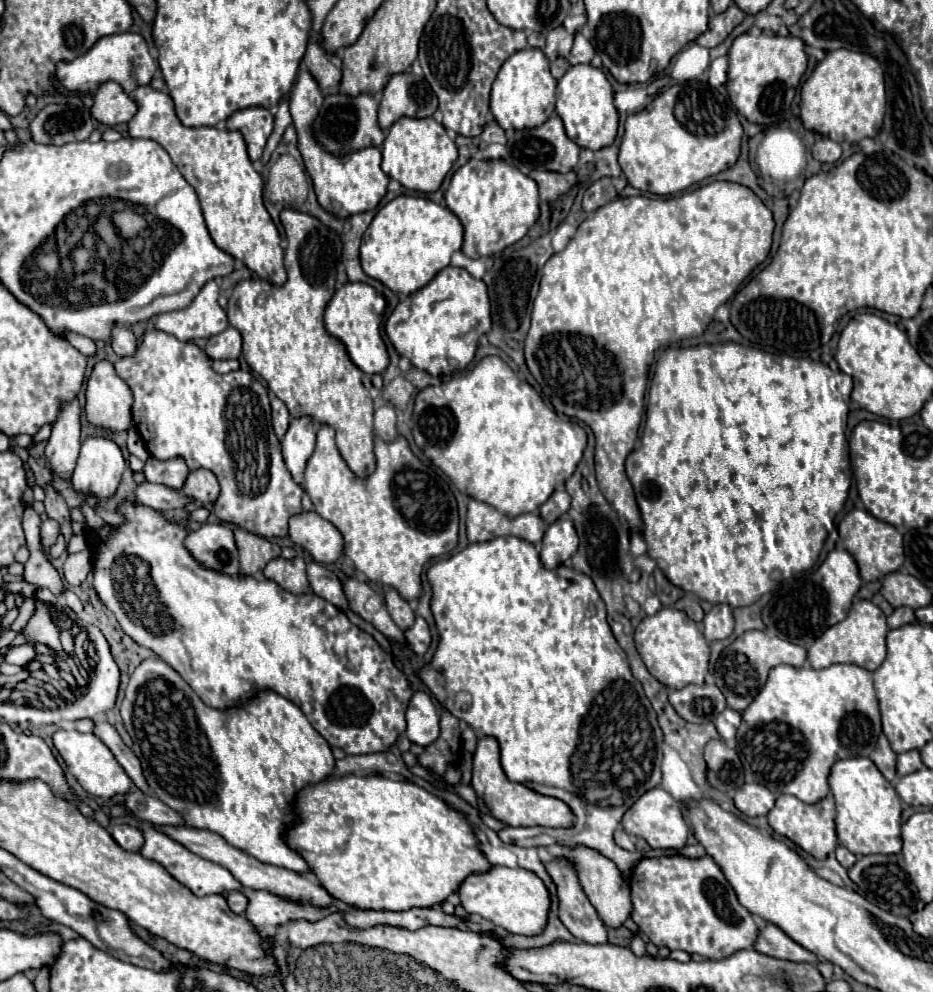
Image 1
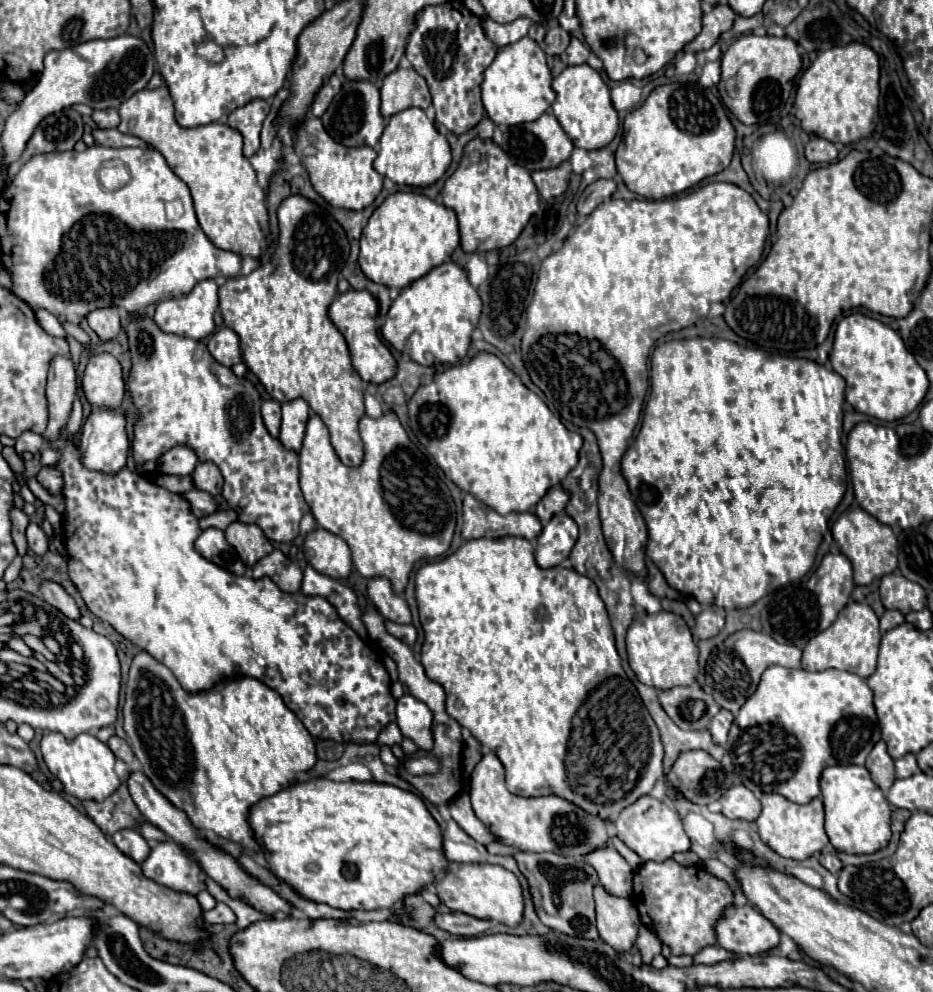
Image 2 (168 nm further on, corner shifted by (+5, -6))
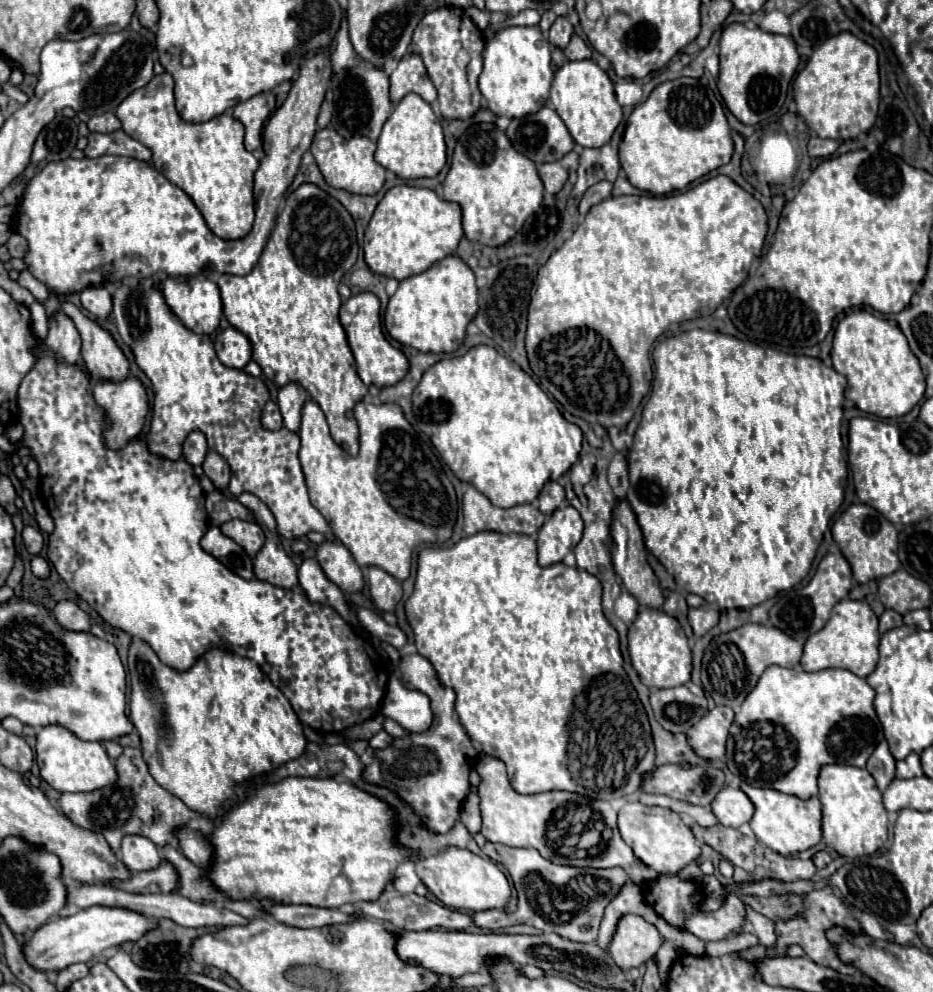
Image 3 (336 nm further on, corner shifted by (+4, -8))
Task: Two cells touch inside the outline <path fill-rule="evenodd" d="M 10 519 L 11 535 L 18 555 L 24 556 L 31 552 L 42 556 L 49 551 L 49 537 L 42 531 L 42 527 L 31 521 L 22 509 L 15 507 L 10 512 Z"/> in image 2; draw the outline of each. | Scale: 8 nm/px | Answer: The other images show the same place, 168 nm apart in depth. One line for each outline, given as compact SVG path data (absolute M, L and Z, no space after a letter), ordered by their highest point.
M15 507L10 512L11 535L18 551L18 555L24 556L29 553L26 529L31 521L30 517L22 509Z
M30 521L26 529L26 537L28 549L31 553L42 556L46 551L49 551L48 546L50 539L45 532L42 531L40 525Z

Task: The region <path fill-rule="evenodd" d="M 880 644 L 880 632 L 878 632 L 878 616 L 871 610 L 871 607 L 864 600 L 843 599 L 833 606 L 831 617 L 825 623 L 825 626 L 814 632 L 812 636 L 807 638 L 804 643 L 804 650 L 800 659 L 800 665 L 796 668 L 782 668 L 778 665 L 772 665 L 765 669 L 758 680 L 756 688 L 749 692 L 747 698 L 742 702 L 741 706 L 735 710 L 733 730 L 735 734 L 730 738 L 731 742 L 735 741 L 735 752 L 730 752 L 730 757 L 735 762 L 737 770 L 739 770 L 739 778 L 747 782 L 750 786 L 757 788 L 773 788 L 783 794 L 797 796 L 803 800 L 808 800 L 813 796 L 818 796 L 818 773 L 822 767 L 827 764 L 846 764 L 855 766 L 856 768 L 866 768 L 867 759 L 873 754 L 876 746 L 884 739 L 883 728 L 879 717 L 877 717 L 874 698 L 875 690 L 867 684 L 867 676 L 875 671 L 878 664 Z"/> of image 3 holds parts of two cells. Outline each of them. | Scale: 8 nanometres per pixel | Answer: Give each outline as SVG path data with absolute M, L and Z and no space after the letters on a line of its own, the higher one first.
M843 599L833 606L831 617L825 626L807 638L799 666L805 672L818 672L828 668L844 669L867 679L878 664L879 644L878 616L867 601Z
M778 665L766 668L763 674L761 674L756 688L749 692L747 698L745 698L744 702L734 713L735 724L733 724L733 730L735 730L735 734L733 734L730 740L731 742L735 741L735 752L733 754L730 752L730 757L735 762L737 770L739 770L739 778L750 786L773 788L778 790L778 792L783 792L783 794L808 800L808 798L818 796L818 773L825 765L846 764L856 768L866 768L867 759L870 758L876 746L884 739L883 728L874 707L874 698L875 690L867 684L866 678L861 678L853 674L853 672L849 672L849 670L828 668L818 672L805 672L800 666L796 668L782 668Z

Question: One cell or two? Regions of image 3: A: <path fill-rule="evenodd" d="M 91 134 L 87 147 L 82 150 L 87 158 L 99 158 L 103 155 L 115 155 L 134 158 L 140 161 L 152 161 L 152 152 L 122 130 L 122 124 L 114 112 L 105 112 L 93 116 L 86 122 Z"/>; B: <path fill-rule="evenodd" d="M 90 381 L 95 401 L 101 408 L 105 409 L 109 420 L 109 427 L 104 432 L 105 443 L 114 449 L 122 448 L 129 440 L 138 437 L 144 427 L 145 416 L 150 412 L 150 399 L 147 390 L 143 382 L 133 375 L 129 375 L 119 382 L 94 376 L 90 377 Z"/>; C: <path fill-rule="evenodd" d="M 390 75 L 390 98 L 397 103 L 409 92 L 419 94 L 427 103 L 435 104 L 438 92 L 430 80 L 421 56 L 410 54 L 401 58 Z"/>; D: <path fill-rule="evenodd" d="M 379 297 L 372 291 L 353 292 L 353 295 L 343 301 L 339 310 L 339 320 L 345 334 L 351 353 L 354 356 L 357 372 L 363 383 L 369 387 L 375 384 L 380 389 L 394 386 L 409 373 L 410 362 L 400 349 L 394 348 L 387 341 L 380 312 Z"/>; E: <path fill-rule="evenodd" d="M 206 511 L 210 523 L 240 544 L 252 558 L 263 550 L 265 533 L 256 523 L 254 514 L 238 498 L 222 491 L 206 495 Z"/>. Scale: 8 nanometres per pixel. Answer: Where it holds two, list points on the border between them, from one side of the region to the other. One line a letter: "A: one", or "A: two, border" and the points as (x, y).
A: two, border (121, 129), (109, 133), (91, 133)
B: one
C: one
D: one
E: two, border (255, 522), (234, 518), (224, 521), (218, 526)

